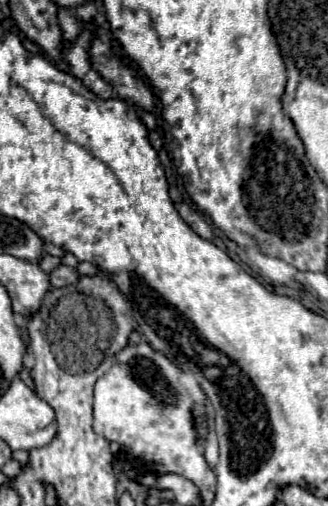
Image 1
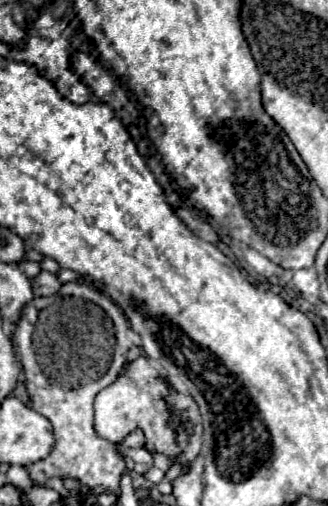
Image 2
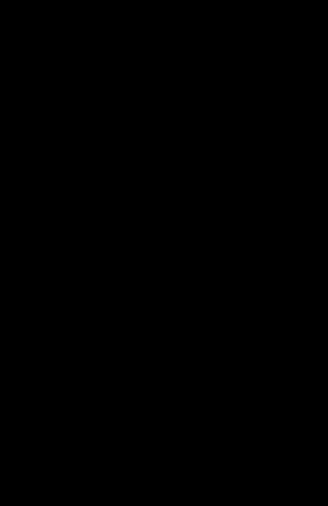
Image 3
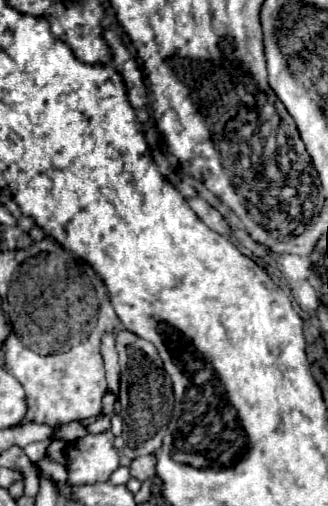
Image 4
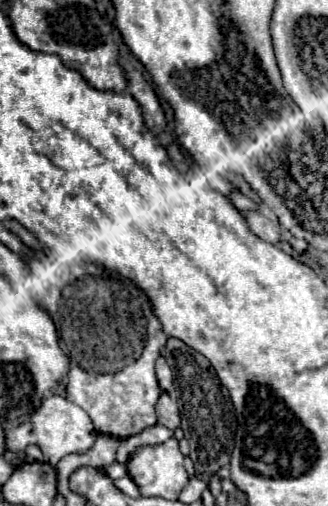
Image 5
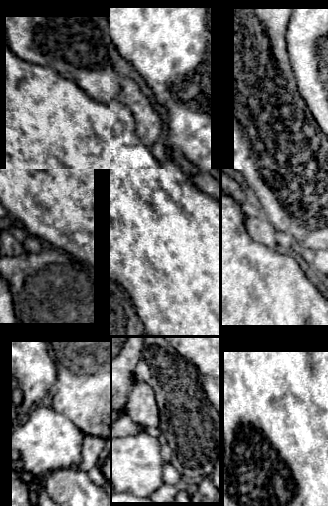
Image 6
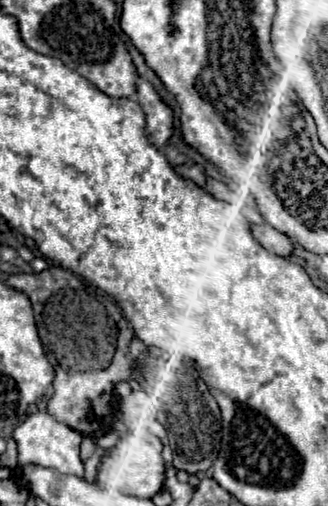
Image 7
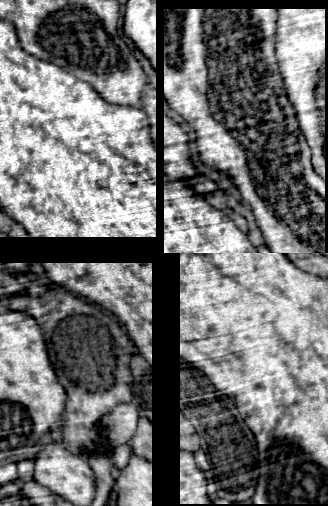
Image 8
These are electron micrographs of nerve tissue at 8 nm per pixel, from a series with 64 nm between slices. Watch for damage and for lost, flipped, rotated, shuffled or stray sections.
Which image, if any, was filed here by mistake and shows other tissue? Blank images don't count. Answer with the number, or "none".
none

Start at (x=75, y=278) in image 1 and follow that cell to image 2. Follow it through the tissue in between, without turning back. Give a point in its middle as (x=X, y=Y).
(x=46, y=285)

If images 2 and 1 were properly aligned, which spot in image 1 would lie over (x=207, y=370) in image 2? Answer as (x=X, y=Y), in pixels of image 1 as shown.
(x=221, y=371)

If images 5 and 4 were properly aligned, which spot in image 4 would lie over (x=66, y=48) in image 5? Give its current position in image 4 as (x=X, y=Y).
(x=58, y=14)

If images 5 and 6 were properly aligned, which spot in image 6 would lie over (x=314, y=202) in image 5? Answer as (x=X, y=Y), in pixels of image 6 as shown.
(x=303, y=203)

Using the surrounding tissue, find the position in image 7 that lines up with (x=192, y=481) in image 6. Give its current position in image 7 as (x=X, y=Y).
(x=189, y=478)

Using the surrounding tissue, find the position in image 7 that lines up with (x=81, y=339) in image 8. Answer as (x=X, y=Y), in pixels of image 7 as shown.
(x=73, y=316)

